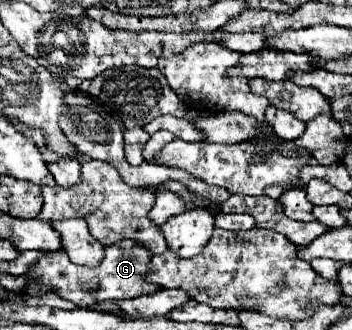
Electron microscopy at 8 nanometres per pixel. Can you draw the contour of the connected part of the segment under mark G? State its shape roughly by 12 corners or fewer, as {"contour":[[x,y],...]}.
{"contour":[[136,240],[76,266],[48,252],[32,278],[80,308],[160,290],[148,282],[152,254]]}

